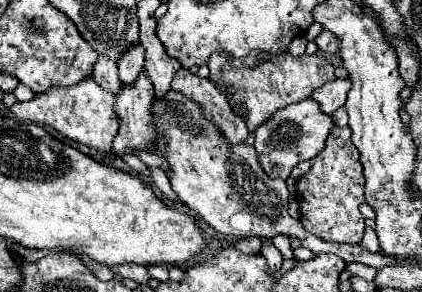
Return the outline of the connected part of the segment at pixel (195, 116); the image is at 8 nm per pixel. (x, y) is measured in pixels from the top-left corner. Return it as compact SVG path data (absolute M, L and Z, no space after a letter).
M170 94L152 98L154 140L152 154L162 156L168 162L168 178L176 196L196 210L214 230L236 238L274 238L276 234L288 234L302 240L302 246L318 252L332 252L344 262L362 262L372 268L398 264L394 256L374 254L356 244L338 244L316 238L306 232L304 226L288 214L288 188L284 180L272 180L262 168L254 146L228 144L212 120L208 120L198 104L192 104L186 96Z

